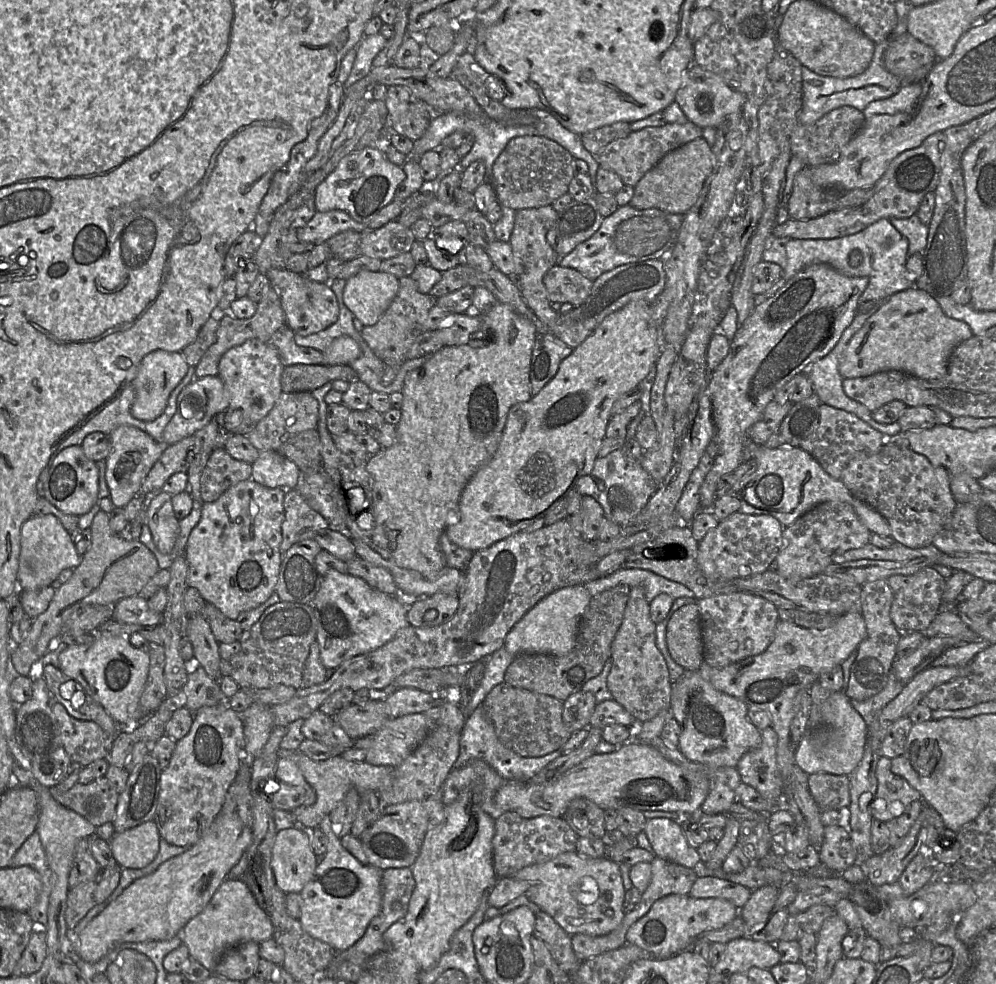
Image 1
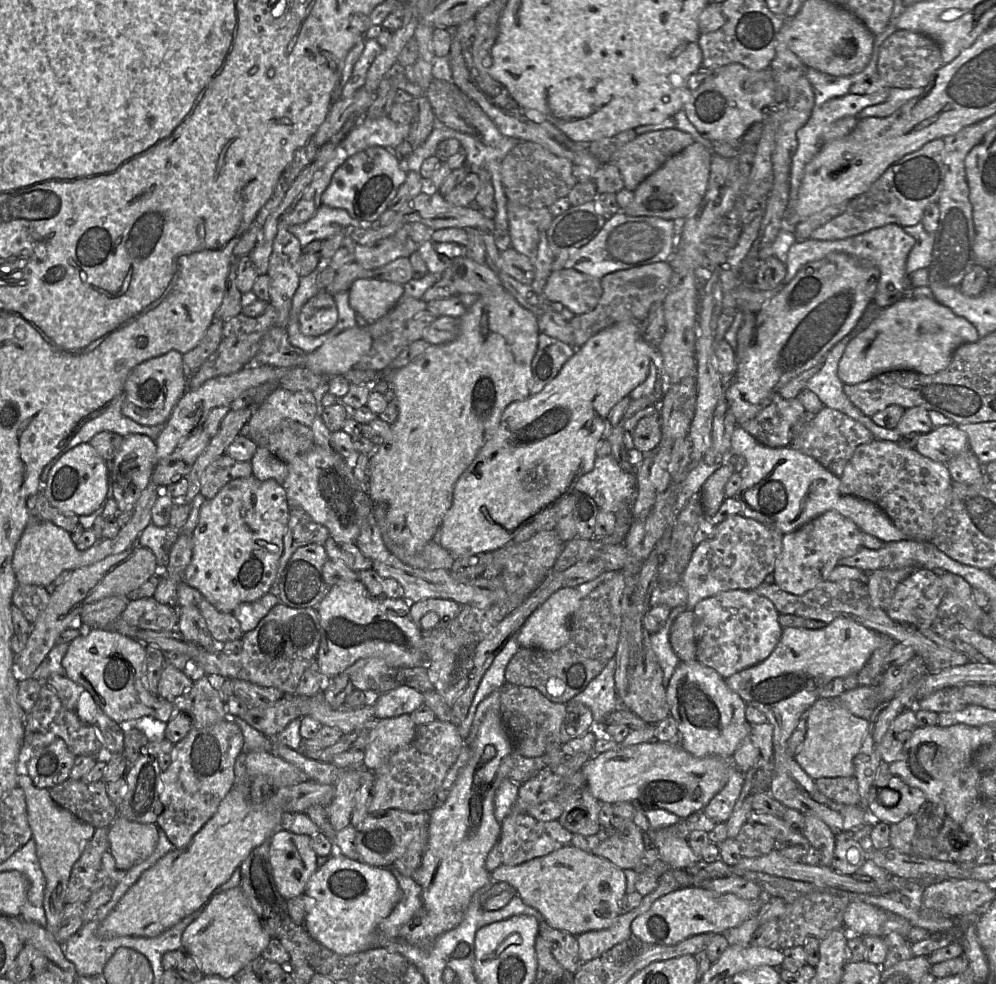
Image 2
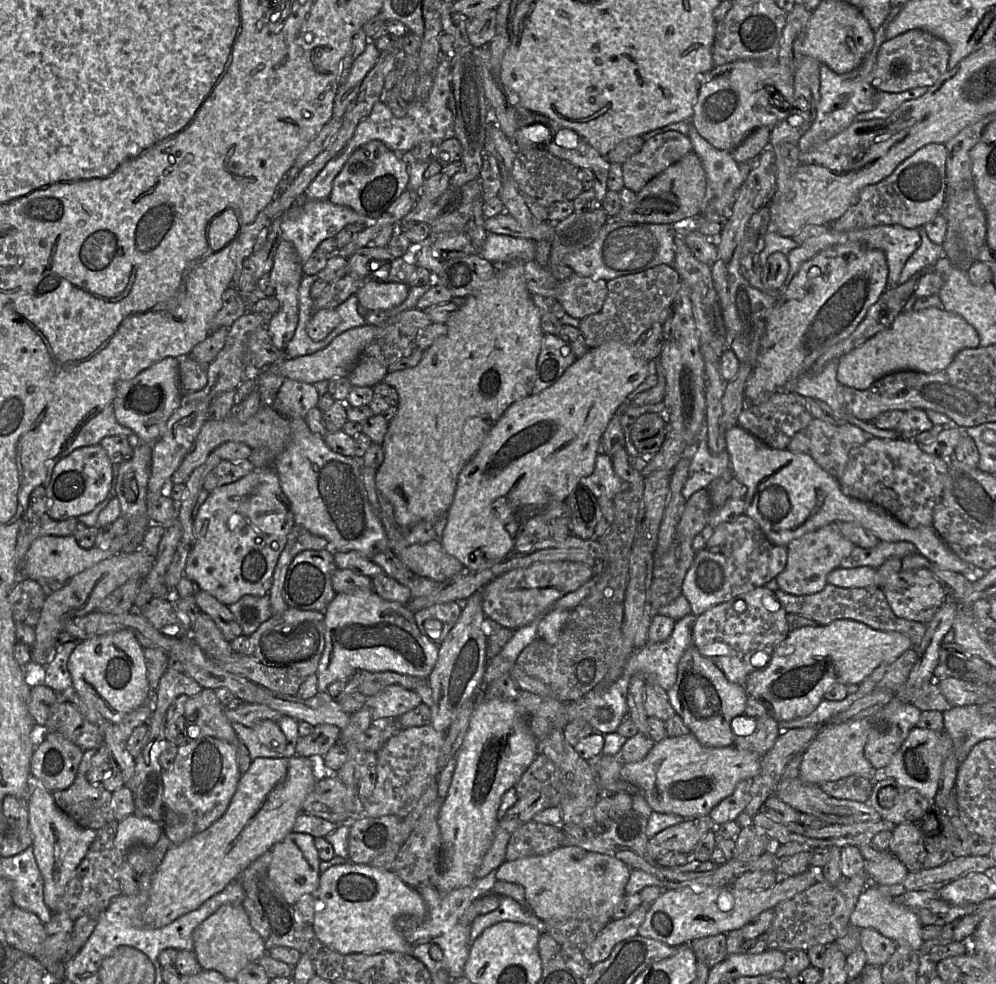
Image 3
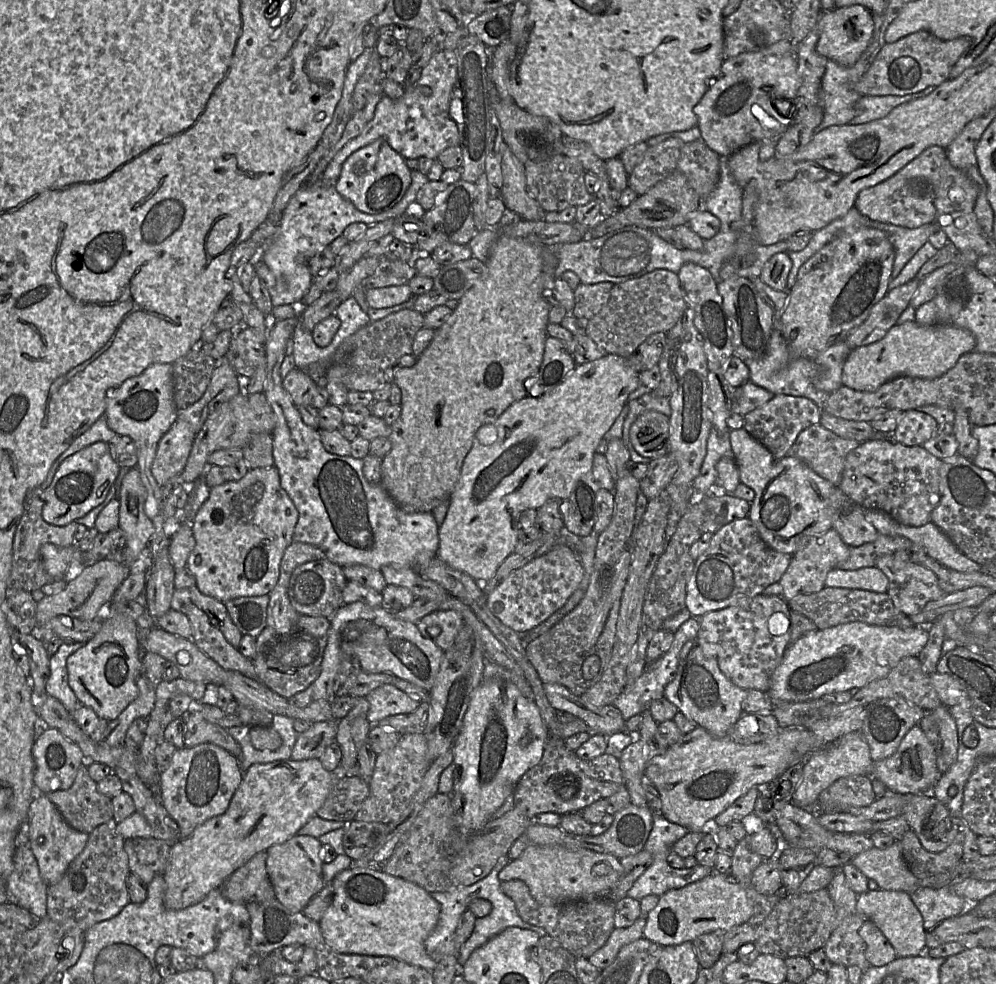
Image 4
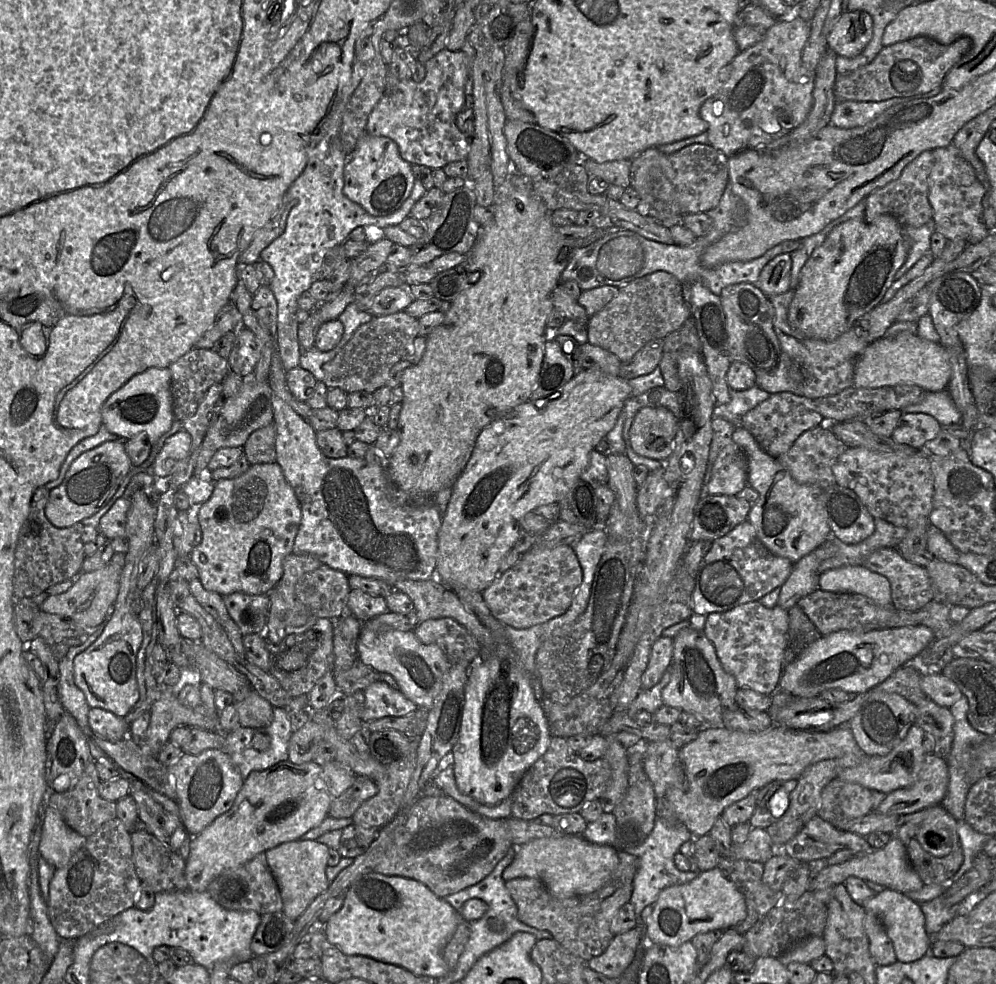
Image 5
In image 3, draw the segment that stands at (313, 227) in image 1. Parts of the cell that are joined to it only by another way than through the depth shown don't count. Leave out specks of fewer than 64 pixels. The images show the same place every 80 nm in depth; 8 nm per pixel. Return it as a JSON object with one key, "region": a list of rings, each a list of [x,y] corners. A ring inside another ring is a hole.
{"region":[[[297,199],[291,208],[282,216],[280,228],[282,239],[292,243],[300,263],[303,265],[313,252],[318,249],[322,241],[334,238],[346,225],[361,224],[368,227],[375,223],[375,221],[376,219],[362,216],[349,207],[333,204],[328,199]]]}

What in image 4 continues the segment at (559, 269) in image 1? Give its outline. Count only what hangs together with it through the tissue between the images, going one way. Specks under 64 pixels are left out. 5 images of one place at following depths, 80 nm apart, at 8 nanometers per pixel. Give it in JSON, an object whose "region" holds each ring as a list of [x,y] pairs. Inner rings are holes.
{"region":[[[610,282],[580,283],[573,290],[575,305],[571,314],[577,318],[591,319],[608,302],[613,285]]]}

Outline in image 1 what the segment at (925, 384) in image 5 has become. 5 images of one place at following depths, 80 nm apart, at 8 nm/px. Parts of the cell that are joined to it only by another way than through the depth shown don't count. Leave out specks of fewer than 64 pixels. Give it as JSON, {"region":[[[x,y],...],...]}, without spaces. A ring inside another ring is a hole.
{"region":[[[913,286],[892,295],[852,336],[839,364],[844,379],[901,371],[933,381],[947,373],[953,350],[973,333],[968,324],[948,317],[934,297]]]}

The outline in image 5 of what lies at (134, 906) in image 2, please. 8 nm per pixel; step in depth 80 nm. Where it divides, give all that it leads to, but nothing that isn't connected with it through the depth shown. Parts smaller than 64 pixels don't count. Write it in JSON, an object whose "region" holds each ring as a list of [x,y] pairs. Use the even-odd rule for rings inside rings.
{"region":[[[286,760],[263,771],[252,771],[231,808],[190,838],[189,855],[185,860],[188,890],[207,891],[210,882],[224,871],[282,843],[299,839],[322,823],[332,801],[351,787],[355,779],[356,774],[336,760],[324,765],[314,761],[294,764]]]}

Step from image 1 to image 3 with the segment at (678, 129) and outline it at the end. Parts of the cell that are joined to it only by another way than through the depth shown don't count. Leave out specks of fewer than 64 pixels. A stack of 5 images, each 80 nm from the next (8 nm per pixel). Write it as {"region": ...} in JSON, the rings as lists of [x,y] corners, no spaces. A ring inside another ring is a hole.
{"region":[[[679,131],[657,134],[622,164],[624,187],[638,193],[651,179],[693,151],[688,135]]]}

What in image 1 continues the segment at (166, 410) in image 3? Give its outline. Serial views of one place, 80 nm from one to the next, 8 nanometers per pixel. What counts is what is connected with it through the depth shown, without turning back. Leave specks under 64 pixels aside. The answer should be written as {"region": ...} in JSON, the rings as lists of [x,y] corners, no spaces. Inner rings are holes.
{"region":[[[155,350],[146,355],[131,385],[135,389],[135,398],[130,408],[133,417],[142,421],[153,421],[165,410],[171,392],[187,374],[189,365],[182,352]]]}

